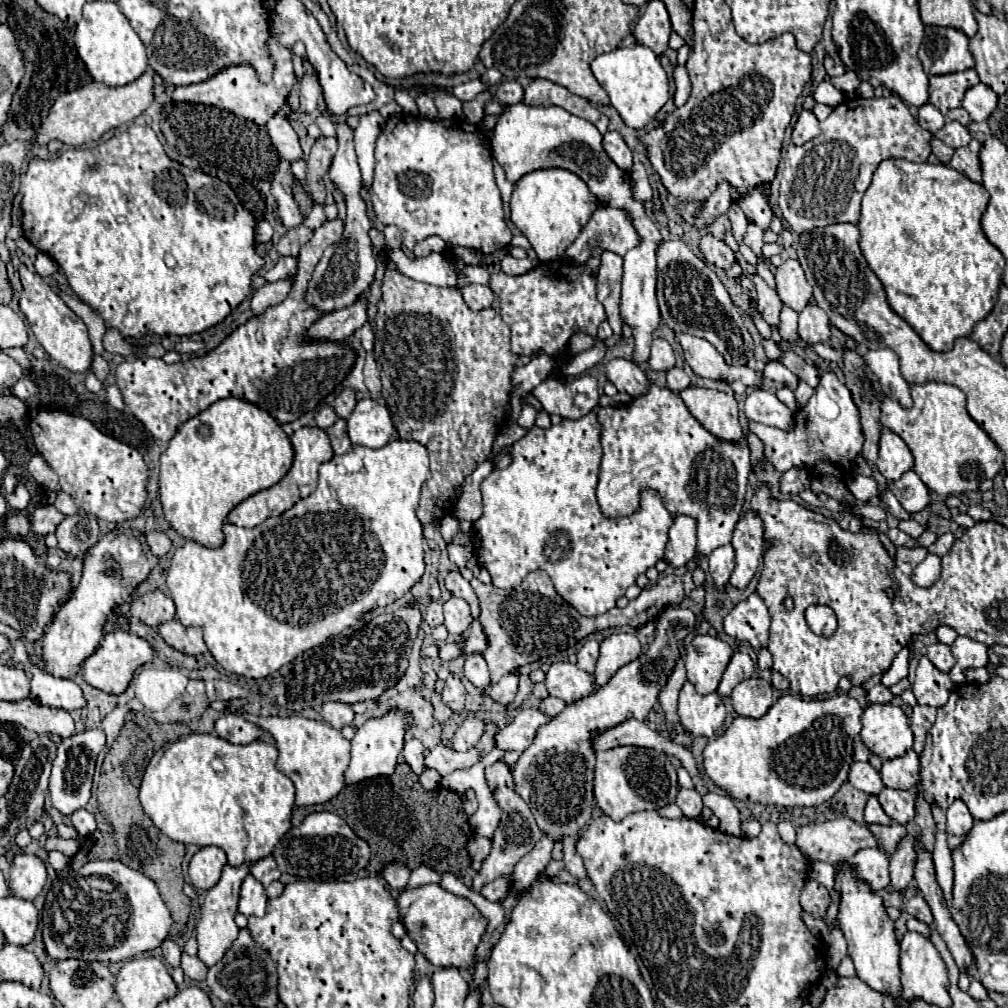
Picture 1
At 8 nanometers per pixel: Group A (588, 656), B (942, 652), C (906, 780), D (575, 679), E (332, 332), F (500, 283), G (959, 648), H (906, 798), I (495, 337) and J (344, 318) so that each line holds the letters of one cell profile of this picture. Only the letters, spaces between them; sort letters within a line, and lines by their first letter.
A
B
C
D
E J
F
G
H
I

